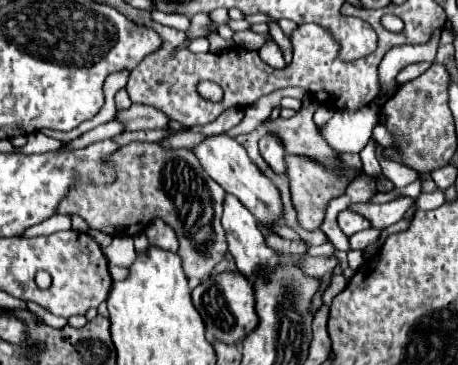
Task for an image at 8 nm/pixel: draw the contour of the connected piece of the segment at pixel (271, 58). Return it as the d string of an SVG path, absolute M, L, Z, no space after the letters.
M269 38L261 48L259 48L259 56L263 58L263 62L267 62L269 66L273 68L285 68L285 58L283 58L283 52L279 48L279 44Z

